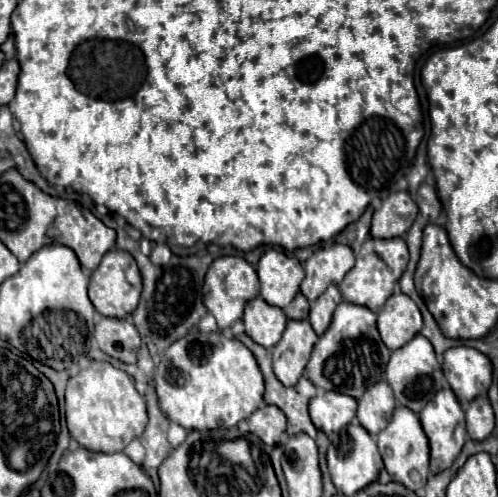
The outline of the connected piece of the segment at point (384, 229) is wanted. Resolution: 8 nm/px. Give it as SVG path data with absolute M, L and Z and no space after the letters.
M407 191L391 193L387 199L383 199L381 209L373 213L371 237L375 239L403 237L403 233L409 231L415 215L417 207Z

